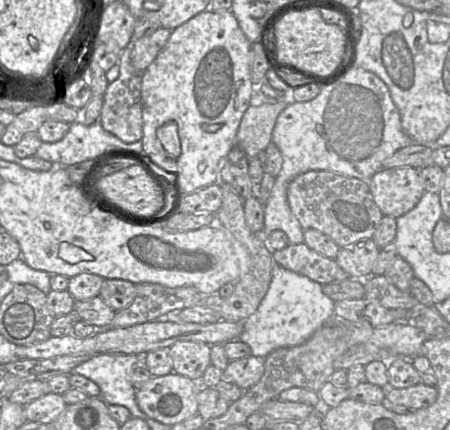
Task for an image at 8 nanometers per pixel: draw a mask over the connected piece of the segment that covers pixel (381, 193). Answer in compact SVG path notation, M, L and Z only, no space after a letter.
M381 169L369 181L374 202L384 216L398 218L412 210L425 193L419 169Z

